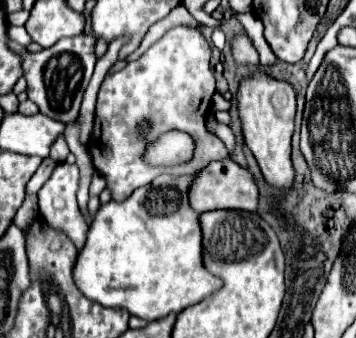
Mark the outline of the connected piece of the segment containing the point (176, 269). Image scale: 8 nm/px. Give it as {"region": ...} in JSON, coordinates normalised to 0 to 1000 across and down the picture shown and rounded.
{"region":[[[556,509],[528,521],[455,515],[427,533],[427,544],[388,556],[343,604],[320,604],[309,592],[303,604],[281,609],[275,633],[258,645],[242,728],[219,751],[208,793],[208,828],[242,882],[287,905],[354,911],[365,929],[427,953],[472,935],[478,923],[500,929],[624,852],[624,822],[573,793],[562,633],[528,604],[528,562],[545,544],[545,521],[556,521]]]}

